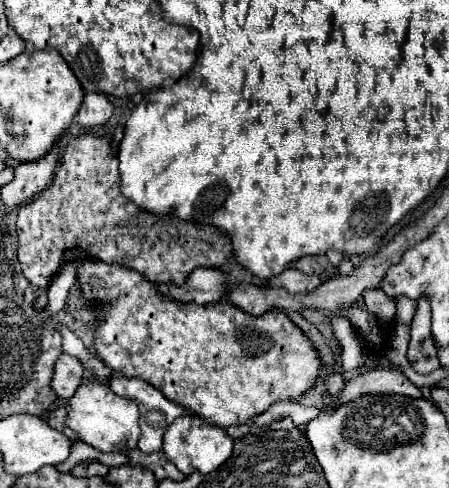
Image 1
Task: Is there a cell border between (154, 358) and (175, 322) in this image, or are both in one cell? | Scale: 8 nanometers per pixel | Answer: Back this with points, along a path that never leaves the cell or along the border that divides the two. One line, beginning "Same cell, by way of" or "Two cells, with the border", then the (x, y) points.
Same cell, by way of (162, 347)

